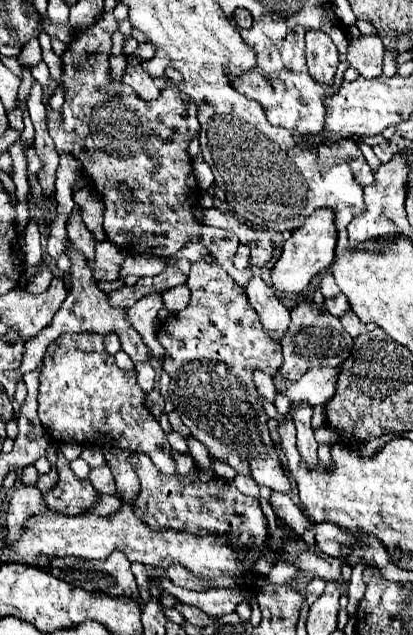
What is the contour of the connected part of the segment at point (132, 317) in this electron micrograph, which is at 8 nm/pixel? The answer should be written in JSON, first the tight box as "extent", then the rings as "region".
{"extent":[126,293,164,359],"region":[[[152,293],[148,297],[142,297],[138,303],[134,303],[132,307],[126,309],[126,321],[142,335],[142,339],[150,347],[154,359],[162,359],[164,357],[164,349],[156,341],[156,329],[152,325],[156,315],[158,315],[158,311],[162,307],[164,305],[162,305],[160,293]]]}

